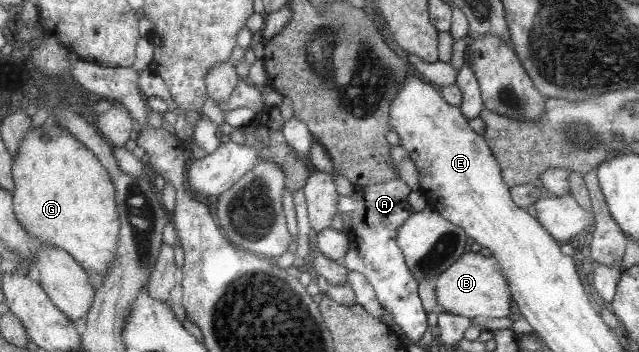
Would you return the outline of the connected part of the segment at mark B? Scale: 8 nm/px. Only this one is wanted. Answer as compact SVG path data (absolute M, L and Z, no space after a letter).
M467 249L459 260L433 281L438 309L448 314L474 319L475 316L505 318L509 314L509 286L499 272L499 263L491 256L485 257Z

